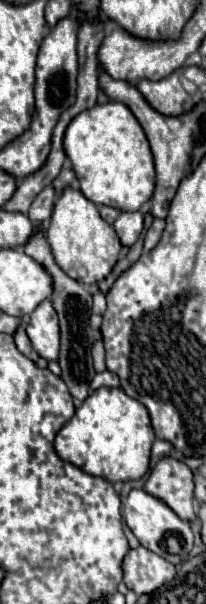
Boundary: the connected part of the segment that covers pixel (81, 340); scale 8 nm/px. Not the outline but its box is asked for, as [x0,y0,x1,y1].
[25,230,101,400]

